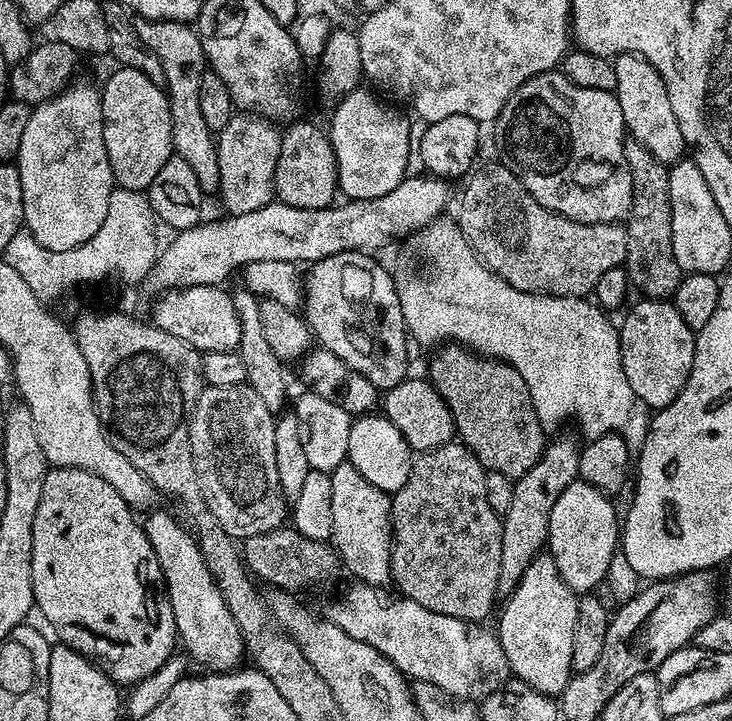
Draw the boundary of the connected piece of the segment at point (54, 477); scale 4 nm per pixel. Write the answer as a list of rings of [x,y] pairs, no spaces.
[[[49,467],[42,482],[42,502],[38,502],[38,514],[34,514],[34,534],[32,535],[32,589],[34,590],[34,604],[46,619],[52,623],[56,631],[55,639],[68,648],[82,654],[92,661],[118,686],[131,686],[139,680],[144,680],[154,674],[174,654],[172,647],[177,647],[178,637],[172,607],[168,601],[168,594],[164,587],[164,575],[158,566],[158,558],[154,554],[154,546],[150,546],[150,538],[146,538],[141,521],[135,520],[133,509],[129,508],[122,494],[110,486],[98,474],[90,474],[86,470],[77,468]]]

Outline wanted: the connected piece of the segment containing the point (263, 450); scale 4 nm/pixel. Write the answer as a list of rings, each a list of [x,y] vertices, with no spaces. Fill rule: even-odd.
[[[247,383],[201,388],[192,416],[188,420],[190,450],[202,498],[222,530],[226,530],[228,536],[240,542],[247,536],[261,536],[275,528],[285,527],[290,516],[290,504],[284,499],[284,491],[278,478],[278,458],[274,450],[276,422],[277,417]]]

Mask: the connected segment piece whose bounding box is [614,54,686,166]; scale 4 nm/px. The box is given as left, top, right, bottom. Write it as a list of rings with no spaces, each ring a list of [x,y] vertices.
[[[639,54],[617,55],[614,63],[618,74],[615,93],[618,98],[618,106],[622,106],[625,129],[633,139],[642,142],[642,146],[646,146],[646,150],[650,150],[650,154],[654,154],[654,158],[658,158],[669,166],[675,164],[677,160],[685,155],[686,145],[682,130],[678,126],[678,118],[674,118],[674,110],[670,110],[668,91],[658,74],[658,70],[654,70],[654,66],[650,62],[646,62],[644,57]]]

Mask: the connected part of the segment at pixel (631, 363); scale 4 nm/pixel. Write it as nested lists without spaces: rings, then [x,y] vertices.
[[[640,298],[630,308],[623,313],[624,321],[618,324],[622,370],[626,370],[626,382],[630,382],[634,394],[649,409],[659,410],[670,406],[686,386],[696,353],[696,333],[686,326],[671,299]]]

